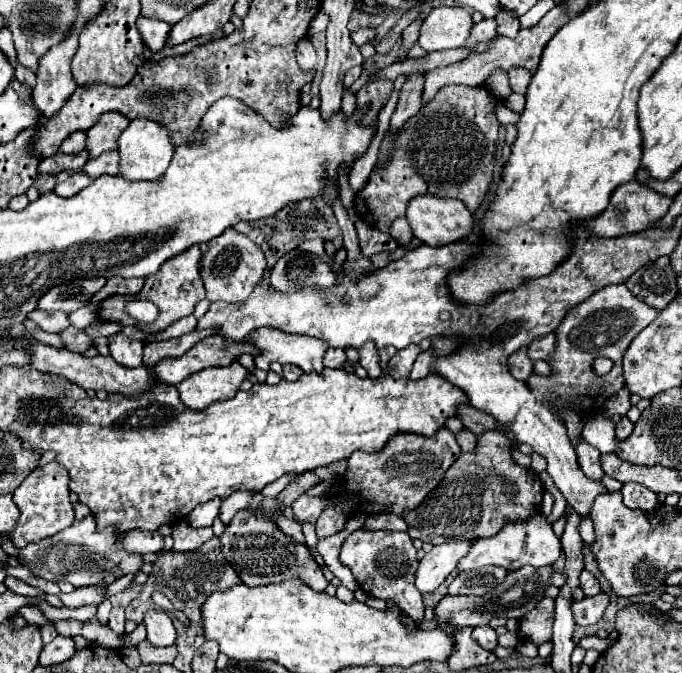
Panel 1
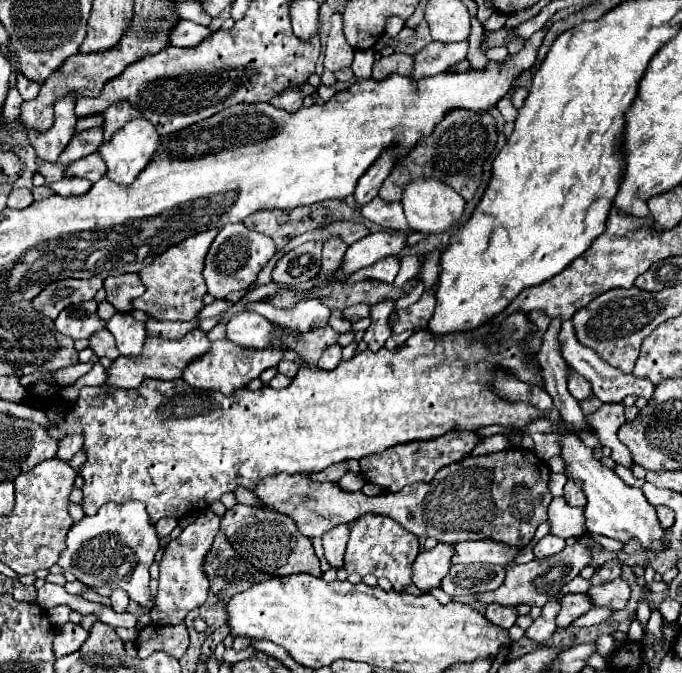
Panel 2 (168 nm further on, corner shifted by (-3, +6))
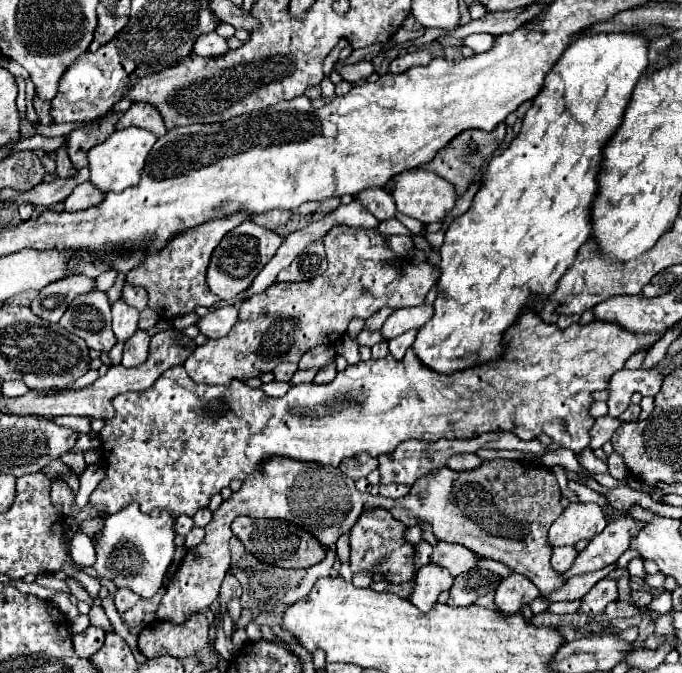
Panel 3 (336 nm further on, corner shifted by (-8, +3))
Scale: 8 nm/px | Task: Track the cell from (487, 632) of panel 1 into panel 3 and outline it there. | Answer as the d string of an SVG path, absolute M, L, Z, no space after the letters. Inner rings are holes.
M511 574L499 584L495 592L495 606L501 614L515 614L521 612L521 608L535 600L539 594L541 592L531 580L521 574Z

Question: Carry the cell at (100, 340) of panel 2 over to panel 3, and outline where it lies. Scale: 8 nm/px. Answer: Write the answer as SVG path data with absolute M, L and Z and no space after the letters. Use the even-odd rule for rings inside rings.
M137 330L133 340L129 340L129 344L125 344L123 362L121 362L125 368L133 368L133 366L145 362L145 356L149 352L149 338L151 336L145 330Z

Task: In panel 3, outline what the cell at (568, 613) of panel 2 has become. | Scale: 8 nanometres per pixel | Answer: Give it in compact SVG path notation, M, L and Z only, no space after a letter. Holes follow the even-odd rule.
M599 580L583 598L581 598L581 608L579 614L585 614L589 618L597 618L603 614L605 606L609 602L617 600L617 586L615 580Z

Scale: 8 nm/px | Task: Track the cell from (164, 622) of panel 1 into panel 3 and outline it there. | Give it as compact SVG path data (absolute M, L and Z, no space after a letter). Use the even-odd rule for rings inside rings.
M127 504L115 514L107 514L103 518L101 530L91 538L97 550L97 560L93 568L99 578L107 578L115 582L117 588L129 588L141 598L153 598L161 588L165 568L173 558L173 518L167 512L151 512L143 514L137 504Z

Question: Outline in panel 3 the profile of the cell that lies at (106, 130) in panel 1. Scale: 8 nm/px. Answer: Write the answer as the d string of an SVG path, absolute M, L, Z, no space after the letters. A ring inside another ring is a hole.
M133 102L131 108L117 122L117 130L129 128L129 126L145 128L145 130L153 132L155 136L163 136L167 132L167 128L161 120L161 114L157 110L153 110L151 104L145 104L145 102Z

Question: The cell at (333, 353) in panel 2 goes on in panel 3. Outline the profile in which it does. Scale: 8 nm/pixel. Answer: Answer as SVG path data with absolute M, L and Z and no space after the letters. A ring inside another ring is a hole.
M331 362L331 364L325 364L319 372L317 372L317 376L315 376L315 384L327 384L327 382L331 382L333 378L335 378L335 374L337 374L337 370L335 370L335 362Z

